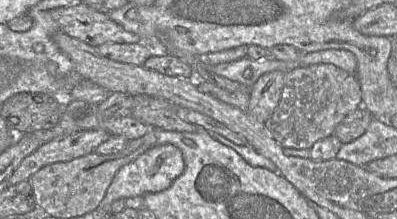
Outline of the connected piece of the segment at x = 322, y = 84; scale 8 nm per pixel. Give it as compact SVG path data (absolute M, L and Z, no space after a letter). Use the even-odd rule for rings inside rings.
M332 64L300 67L285 73L279 103L264 125L282 148L310 149L315 142L333 135L338 124L361 105L361 88L355 74L348 73Z

